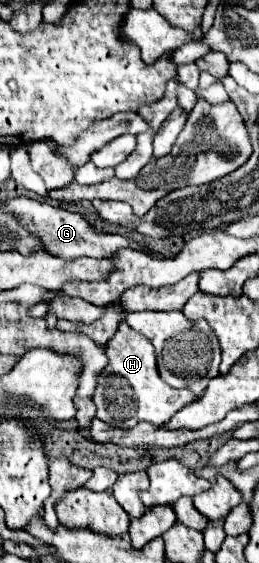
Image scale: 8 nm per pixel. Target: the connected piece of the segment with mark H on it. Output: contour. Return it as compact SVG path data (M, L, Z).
M123 320L115 336L107 342L105 354L109 364L97 376L97 388L91 398L97 406L96 417L105 423L111 420L111 416L115 416L115 426L121 428L131 428L143 420L153 422L155 426L163 426L179 408L197 400L197 396L193 396L189 390L175 390L159 378L151 342L131 330Z

